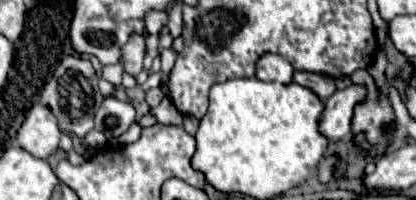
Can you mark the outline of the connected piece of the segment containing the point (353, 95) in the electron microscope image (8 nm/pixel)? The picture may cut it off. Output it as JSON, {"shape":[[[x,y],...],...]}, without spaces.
{"shape":[[[351,84],[343,90],[337,90],[327,102],[325,102],[325,112],[321,116],[319,130],[331,140],[337,142],[345,136],[351,134],[351,120],[353,120],[353,110],[357,104],[365,102],[365,92],[367,88],[361,84]]]}

